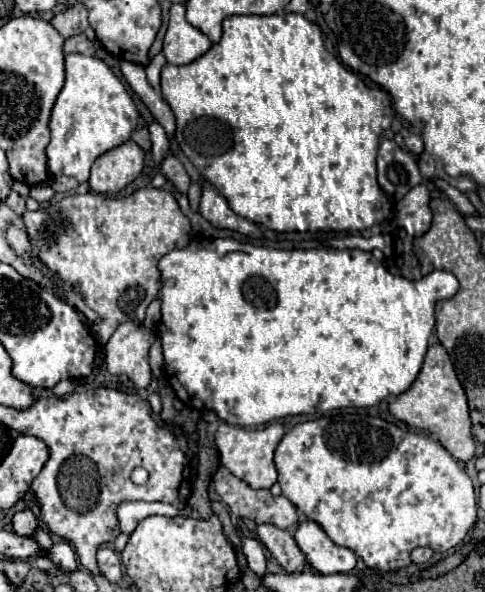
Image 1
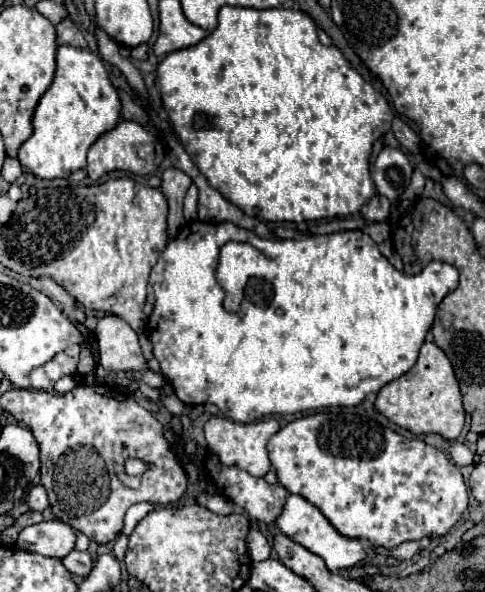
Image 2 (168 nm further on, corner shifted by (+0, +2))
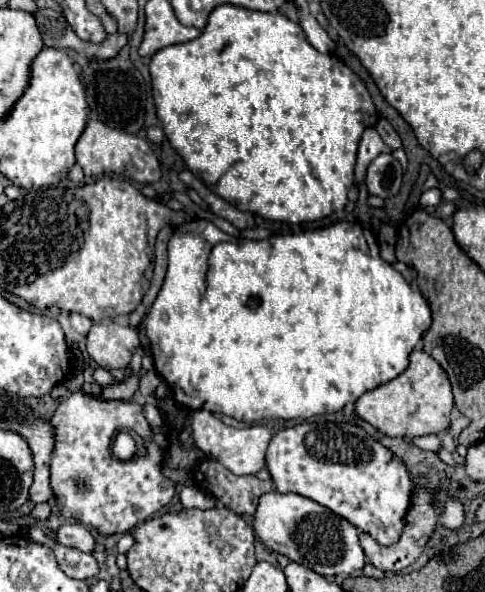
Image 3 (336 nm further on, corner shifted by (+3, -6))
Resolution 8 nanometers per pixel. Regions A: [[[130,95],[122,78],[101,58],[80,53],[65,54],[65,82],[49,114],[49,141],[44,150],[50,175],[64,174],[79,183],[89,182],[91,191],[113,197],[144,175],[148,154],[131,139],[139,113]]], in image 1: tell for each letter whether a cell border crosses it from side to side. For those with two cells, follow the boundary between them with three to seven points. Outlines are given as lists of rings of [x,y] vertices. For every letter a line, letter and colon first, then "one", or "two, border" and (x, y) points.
A: two, border (130, 139), (126, 139), (102, 153), (91, 164), (87, 181)

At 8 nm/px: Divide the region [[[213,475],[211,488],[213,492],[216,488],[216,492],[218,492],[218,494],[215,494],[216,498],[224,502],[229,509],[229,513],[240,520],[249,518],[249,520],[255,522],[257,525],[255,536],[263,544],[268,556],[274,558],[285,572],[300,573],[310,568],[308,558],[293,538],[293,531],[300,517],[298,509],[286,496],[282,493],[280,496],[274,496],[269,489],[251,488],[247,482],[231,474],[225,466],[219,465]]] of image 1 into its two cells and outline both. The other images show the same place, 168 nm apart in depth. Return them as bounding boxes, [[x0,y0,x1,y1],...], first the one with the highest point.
[[211,465,300,533],[255,525,310,573]]

